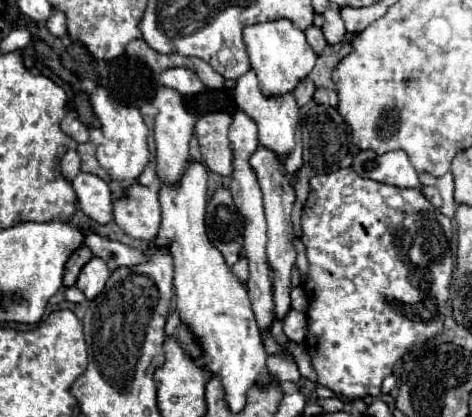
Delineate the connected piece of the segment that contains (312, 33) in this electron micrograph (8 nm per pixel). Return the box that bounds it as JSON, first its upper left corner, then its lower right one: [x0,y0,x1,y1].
[305,26,327,54]

